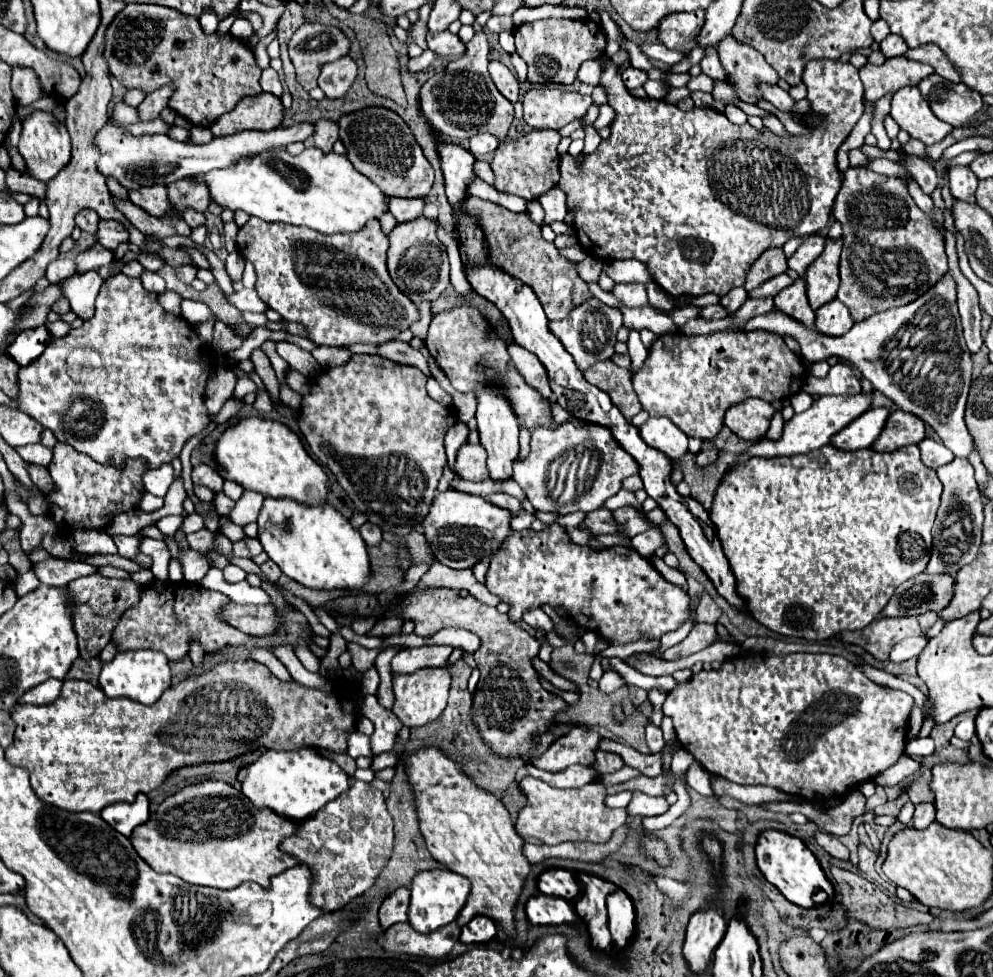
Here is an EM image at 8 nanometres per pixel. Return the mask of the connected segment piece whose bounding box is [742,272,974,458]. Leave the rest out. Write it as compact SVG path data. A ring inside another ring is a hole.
M950 272L914 302L878 312L864 322L856 322L844 336L834 338L816 330L804 330L804 326L792 322L792 318L778 310L750 318L742 328L746 332L760 328L772 330L780 336L790 334L800 342L800 352L808 362L838 356L840 360L854 364L860 374L872 382L874 390L890 398L900 410L910 412L928 424L956 458L968 458L974 450L974 440L964 424L964 406L972 382L972 358L962 336L956 306L956 282Z

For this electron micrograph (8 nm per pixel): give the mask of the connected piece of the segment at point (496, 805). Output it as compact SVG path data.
M434 746L408 754L406 774L416 794L420 830L428 852L436 862L470 880L472 890L456 922L464 926L474 916L484 914L492 918L508 938L516 938L514 908L530 874L530 862L522 854L524 840L516 834L504 804L490 792L480 790L460 772L456 762L448 760L448 756Z

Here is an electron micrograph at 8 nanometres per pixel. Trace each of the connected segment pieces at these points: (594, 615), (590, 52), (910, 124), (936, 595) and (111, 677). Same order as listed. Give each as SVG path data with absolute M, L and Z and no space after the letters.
M552 524L542 532L522 530L508 536L500 550L492 556L486 572L486 588L510 604L508 616L514 622L522 620L524 610L540 608L546 602L552 608L564 608L568 618L574 620L578 628L590 630L606 638L610 644L628 644L640 638L660 638L662 634L684 624L690 606L690 596L664 580L664 576L634 548L612 546L606 550L590 550L588 546L576 546L570 542L568 532L558 524Z
M536 20L530 24L516 26L516 54L528 64L528 82L530 84L572 84L576 80L576 70L582 62L600 58L606 46L606 34L592 20Z
M904 86L894 94L890 116L902 130L906 130L912 138L924 142L926 146L944 140L952 130L950 124L934 116L918 86Z
M918 574L896 588L882 616L920 616L928 610L940 612L952 600L950 574Z
M124 650L118 652L110 662L102 664L100 688L110 698L130 698L150 706L170 686L170 678L172 674L170 674L168 658L164 654L158 654L156 650Z

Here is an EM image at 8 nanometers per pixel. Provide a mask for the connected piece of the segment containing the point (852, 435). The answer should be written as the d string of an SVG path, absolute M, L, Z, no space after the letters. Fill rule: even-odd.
M870 408L860 418L856 418L852 426L846 426L844 430L840 430L840 434L834 434L830 444L838 450L848 452L868 448L884 428L884 420L888 418L888 414L890 414L888 408Z

